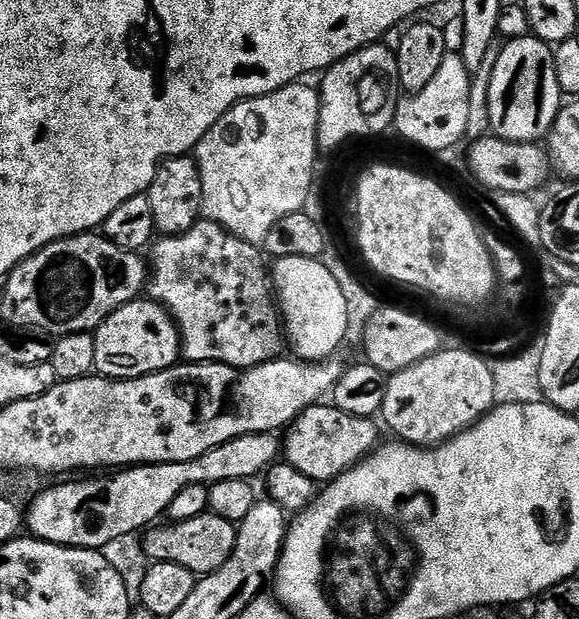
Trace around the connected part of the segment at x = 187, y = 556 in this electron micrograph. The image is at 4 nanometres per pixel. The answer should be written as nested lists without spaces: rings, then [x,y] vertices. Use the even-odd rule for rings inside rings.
[[[211,510],[204,512],[201,516],[195,516],[189,520],[168,522],[165,528],[160,527],[153,527],[147,533],[149,536],[143,537],[144,555],[152,562],[186,566],[186,570],[196,573],[200,578],[221,568],[234,550],[237,525],[231,520],[216,515]]]

